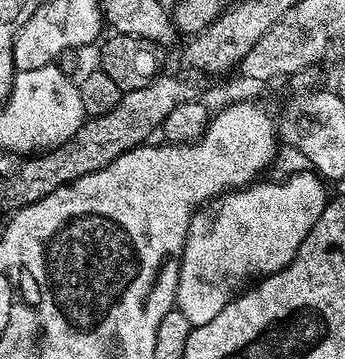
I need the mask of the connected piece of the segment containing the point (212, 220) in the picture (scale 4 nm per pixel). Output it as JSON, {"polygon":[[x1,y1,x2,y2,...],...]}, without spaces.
{"polygon":[[308,170,286,179,267,178,234,192,225,192,196,211,185,238,175,295,175,308,189,318,192,328,213,322,213,318,217,318,217,314,221,314,221,310,225,310,240,292,252,287,257,278,272,276,293,262,301,242,305,242,317,218,321,218,327,209,329,195,326,187,328,185,314,171]]}

